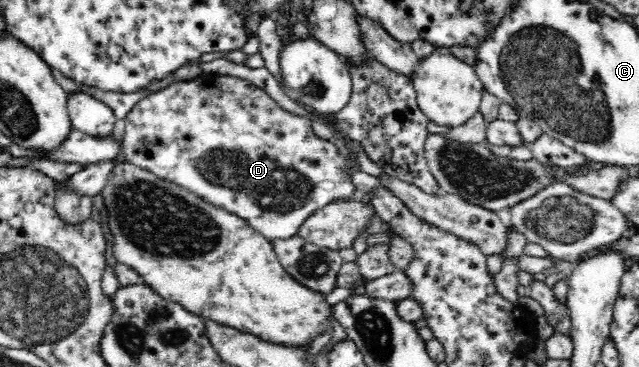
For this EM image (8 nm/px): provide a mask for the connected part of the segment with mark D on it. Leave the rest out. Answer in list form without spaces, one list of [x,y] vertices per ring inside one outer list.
[[[202,74],[196,79],[172,84],[152,96],[146,97],[138,102],[124,119],[125,129],[122,145],[128,162],[141,166],[160,178],[176,183],[188,191],[194,192],[195,195],[200,195],[201,199],[240,216],[240,219],[243,219],[254,231],[263,234],[270,241],[298,235],[300,226],[309,216],[312,216],[312,213],[318,211],[319,208],[331,203],[332,200],[359,196],[355,192],[351,178],[346,175],[344,157],[338,153],[334,144],[314,135],[311,122],[307,117],[297,116],[282,109],[264,90],[255,87],[246,80],[232,78],[232,76]]]

